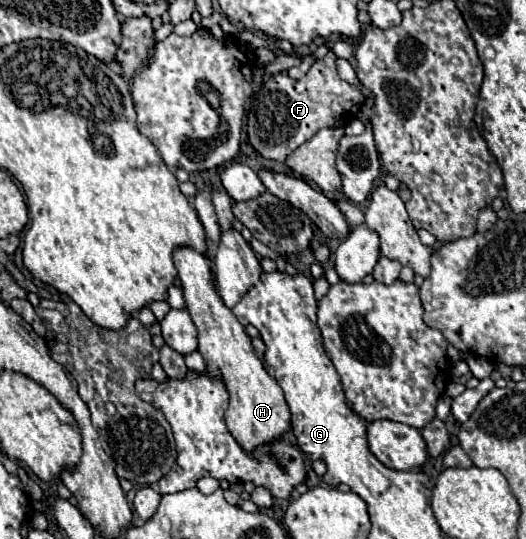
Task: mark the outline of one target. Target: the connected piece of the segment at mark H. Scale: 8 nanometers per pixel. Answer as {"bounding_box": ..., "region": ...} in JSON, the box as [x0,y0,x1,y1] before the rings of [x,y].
{"bounding_box":[174,247,292,453],"region":[[[180,247],[174,251],[174,265],[182,283],[186,309],[198,331],[198,351],[206,361],[206,373],[214,379],[220,379],[230,395],[230,405],[226,409],[228,431],[246,453],[252,453],[264,443],[280,439],[292,427],[292,415],[286,405],[284,393],[278,383],[266,373],[250,345],[250,337],[246,335],[244,327],[222,303],[216,287],[210,283],[212,261],[190,247]]]}

